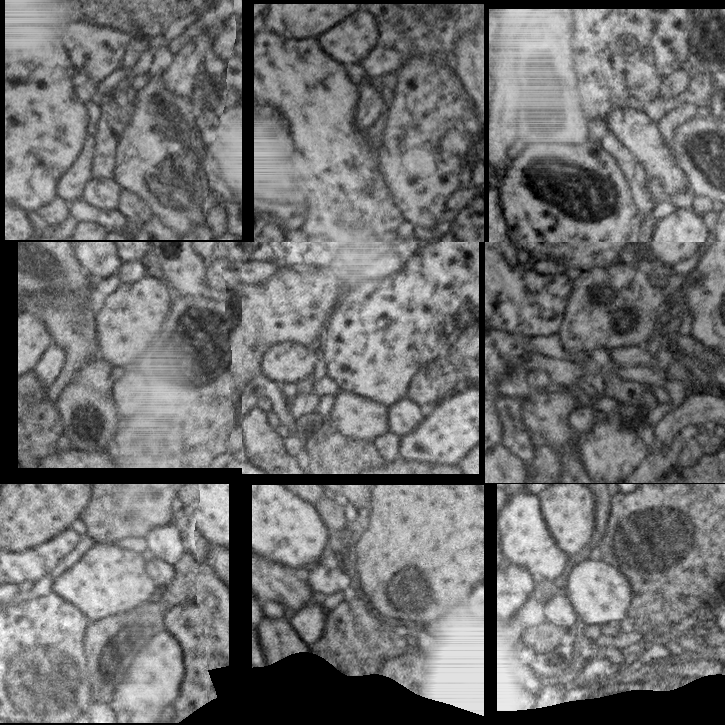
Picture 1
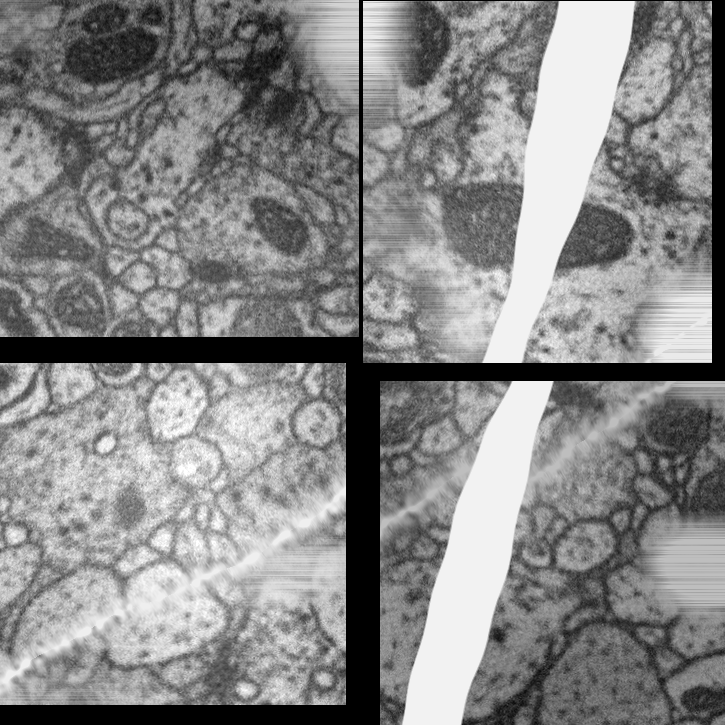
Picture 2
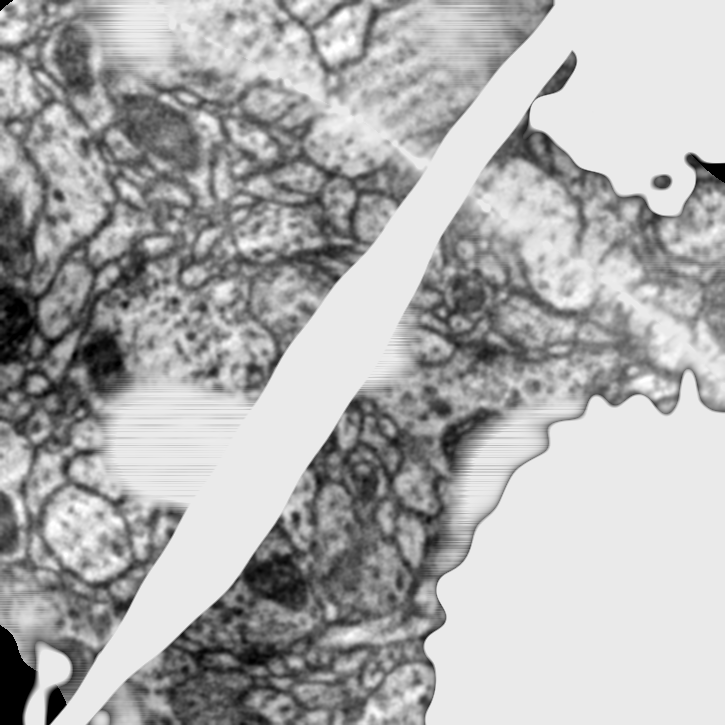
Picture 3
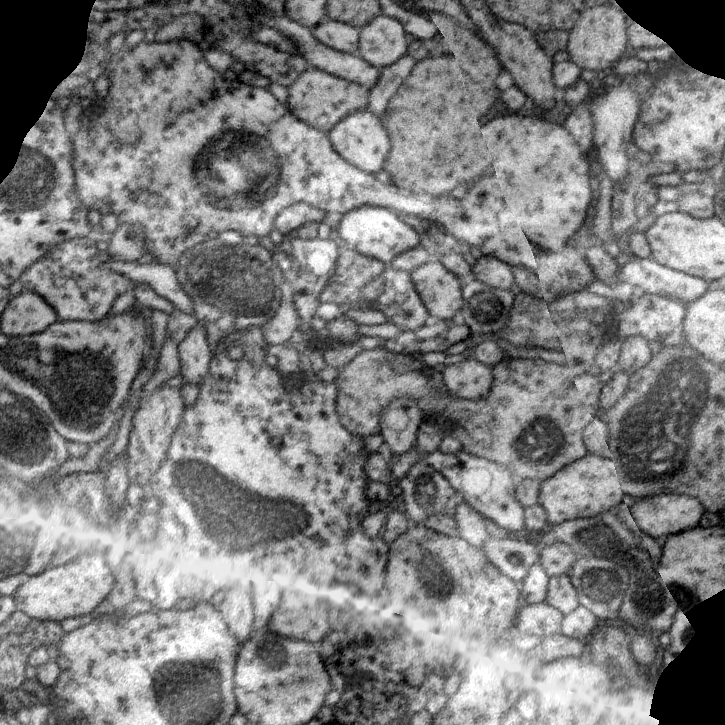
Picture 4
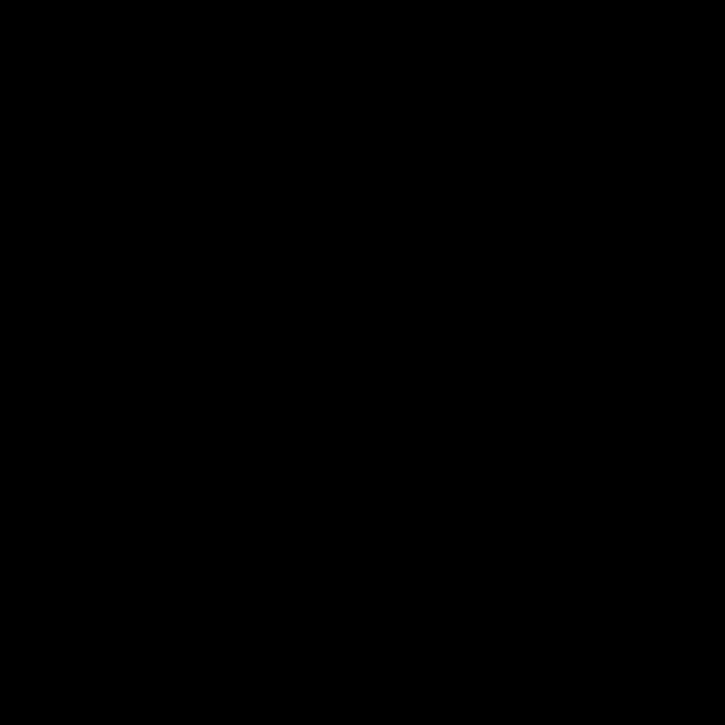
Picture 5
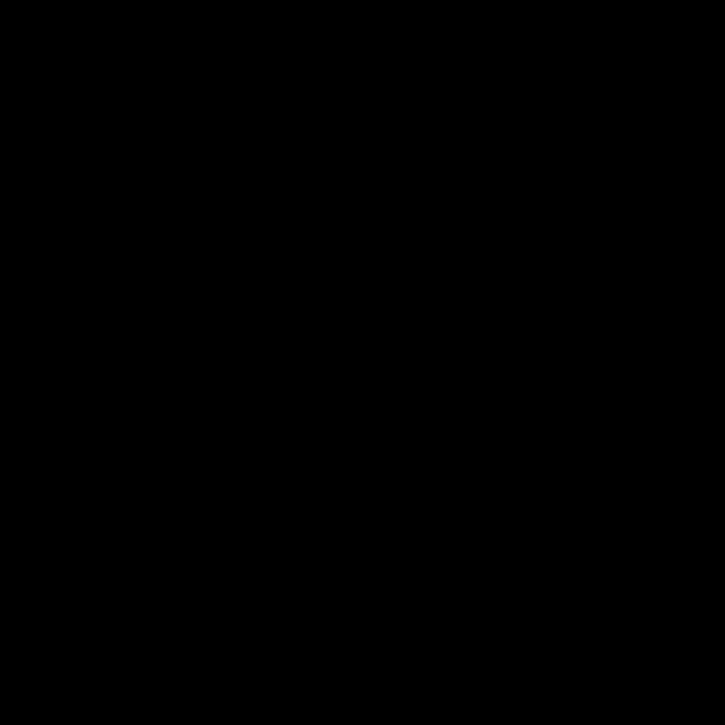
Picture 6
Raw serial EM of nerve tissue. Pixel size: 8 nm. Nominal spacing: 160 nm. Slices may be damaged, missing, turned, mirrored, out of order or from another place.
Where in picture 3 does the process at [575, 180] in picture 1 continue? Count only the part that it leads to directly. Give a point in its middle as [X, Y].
[64, 152]

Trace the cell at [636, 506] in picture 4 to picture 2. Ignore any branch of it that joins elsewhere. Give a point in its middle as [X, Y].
[71, 378]

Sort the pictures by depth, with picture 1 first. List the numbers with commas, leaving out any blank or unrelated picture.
1, 3, 4, 2

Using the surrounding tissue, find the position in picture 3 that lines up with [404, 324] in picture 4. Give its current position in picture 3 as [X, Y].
[338, 248]

